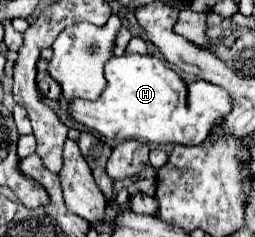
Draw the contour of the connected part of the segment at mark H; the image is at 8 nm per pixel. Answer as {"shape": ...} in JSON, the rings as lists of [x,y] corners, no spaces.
{"shape":[[[124,54],[108,60],[106,80],[108,86],[98,100],[72,100],[68,104],[68,114],[78,124],[100,132],[104,138],[134,138],[150,144],[202,144],[218,116],[226,118],[232,110],[228,92],[204,80],[188,84],[186,104],[186,82],[164,60],[150,54]]]}

